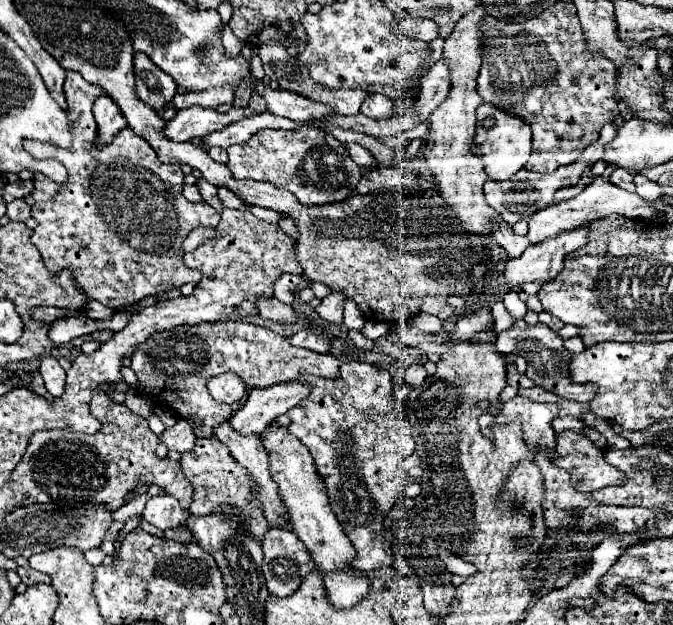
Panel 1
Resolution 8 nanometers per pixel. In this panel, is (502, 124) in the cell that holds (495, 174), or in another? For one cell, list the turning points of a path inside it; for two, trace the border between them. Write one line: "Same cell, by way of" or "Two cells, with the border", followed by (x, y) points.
Same cell, by way of (498, 166)

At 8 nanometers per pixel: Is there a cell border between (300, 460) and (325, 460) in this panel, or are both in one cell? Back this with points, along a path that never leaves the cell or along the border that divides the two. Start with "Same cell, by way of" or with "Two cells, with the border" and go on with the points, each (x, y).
Two cells, with the border (288, 427), (289, 433), (303, 443), (312, 455), (318, 472), (325, 480), (332, 510), (340, 526), (344, 529), (345, 535), (348, 537)

